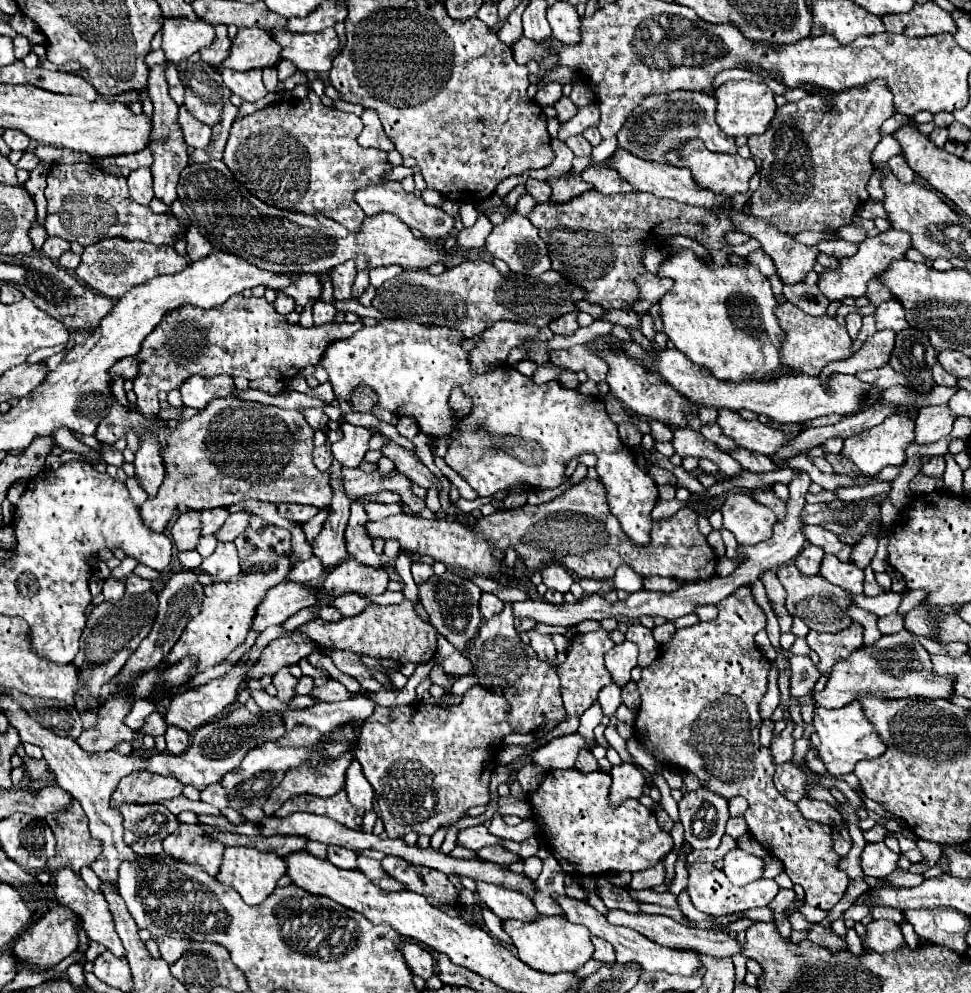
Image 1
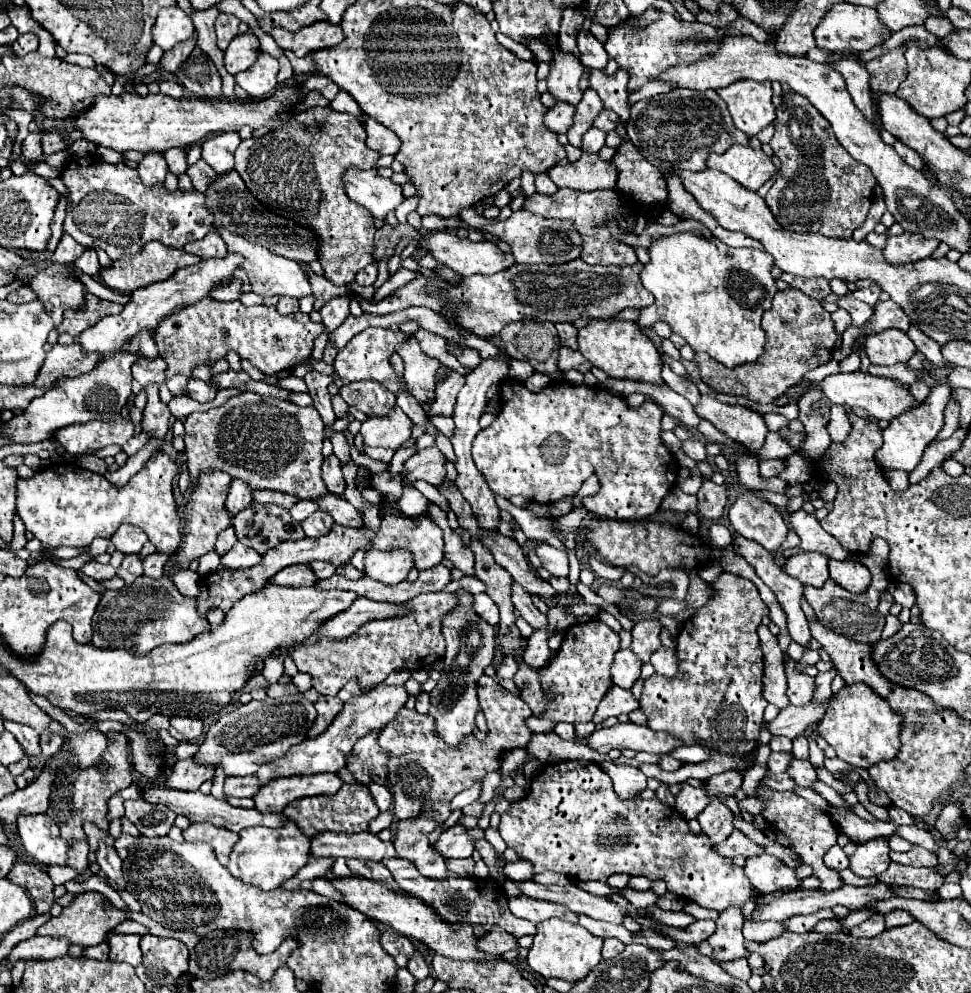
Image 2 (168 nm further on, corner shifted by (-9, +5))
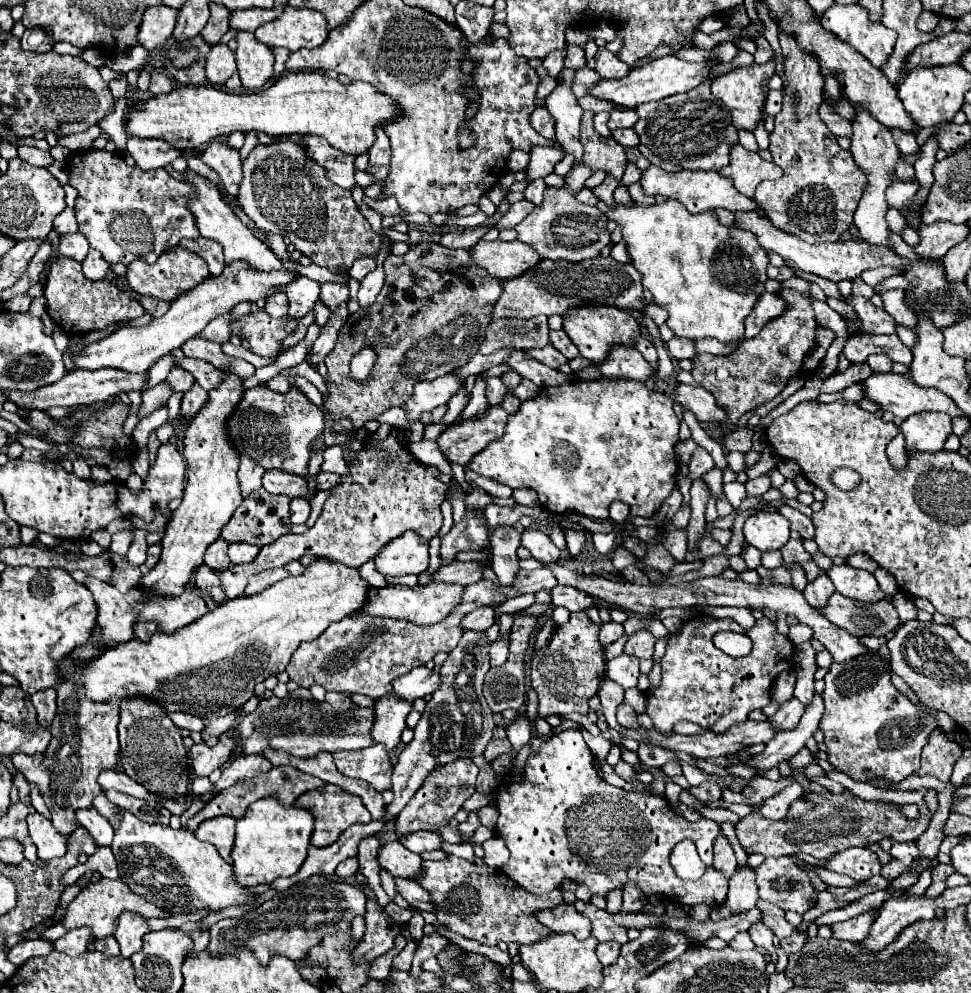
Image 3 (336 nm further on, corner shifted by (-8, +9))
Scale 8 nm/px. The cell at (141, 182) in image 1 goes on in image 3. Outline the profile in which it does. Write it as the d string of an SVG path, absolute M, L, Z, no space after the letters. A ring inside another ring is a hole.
M128 138L126 150L134 158L136 166L140 166L142 170L164 168L172 160L182 156L182 150L176 150L174 146L168 146L168 142L156 142L154 138L148 140L148 142L140 142L136 138Z

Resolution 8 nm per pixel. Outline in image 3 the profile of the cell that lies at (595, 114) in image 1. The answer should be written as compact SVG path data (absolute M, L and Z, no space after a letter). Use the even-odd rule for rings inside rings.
M614 110L610 114L610 120L608 120L608 128L610 130L616 130L616 128L630 128L636 124L636 114L634 110Z

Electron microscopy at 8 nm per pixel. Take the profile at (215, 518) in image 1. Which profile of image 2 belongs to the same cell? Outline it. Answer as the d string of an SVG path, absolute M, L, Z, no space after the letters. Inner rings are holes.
M233 480L229 496L227 496L227 510L231 516L235 516L239 510L247 508L249 502L253 502L253 490L249 490L247 482Z

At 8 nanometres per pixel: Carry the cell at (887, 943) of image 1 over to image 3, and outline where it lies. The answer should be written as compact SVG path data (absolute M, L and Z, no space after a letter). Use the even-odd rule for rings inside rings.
M872 908L872 910L856 916L856 918L850 918L850 920L846 920L846 922L834 924L834 926L832 926L832 928L834 928L834 934L832 934L832 936L834 936L834 938L840 938L840 940L862 942L864 938L868 938L868 930L870 930L876 914L878 914L878 910Z

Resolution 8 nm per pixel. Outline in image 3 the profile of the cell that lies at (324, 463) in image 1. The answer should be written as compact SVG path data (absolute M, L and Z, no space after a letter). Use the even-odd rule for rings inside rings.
M320 472L318 476L318 490L328 490L328 488L334 488L336 484L340 484L342 476L340 474L332 474L332 472Z

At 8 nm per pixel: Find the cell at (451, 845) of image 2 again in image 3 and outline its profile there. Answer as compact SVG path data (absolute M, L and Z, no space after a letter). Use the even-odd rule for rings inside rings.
M416 832L416 834L410 834L408 838L404 838L404 846L416 854L440 850L442 842L444 842L442 836L436 832Z

